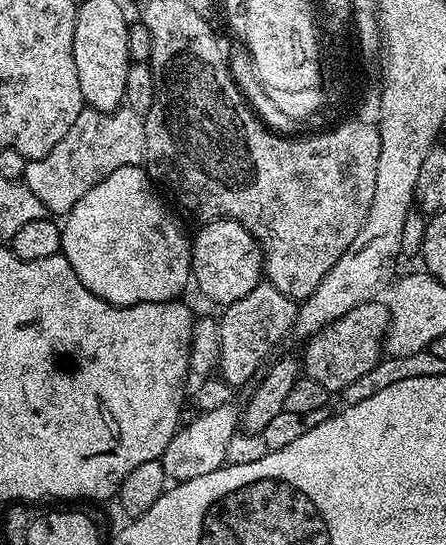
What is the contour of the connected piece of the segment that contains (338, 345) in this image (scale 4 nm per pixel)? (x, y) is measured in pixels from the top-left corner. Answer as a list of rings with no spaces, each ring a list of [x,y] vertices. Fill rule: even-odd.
[[[384,300],[358,304],[358,308],[350,308],[341,318],[335,318],[328,326],[324,326],[308,339],[303,347],[302,370],[305,375],[329,392],[342,392],[346,384],[358,380],[365,372],[370,372],[374,364],[378,364],[384,350],[384,338],[388,335],[388,321],[392,319],[389,303]]]

